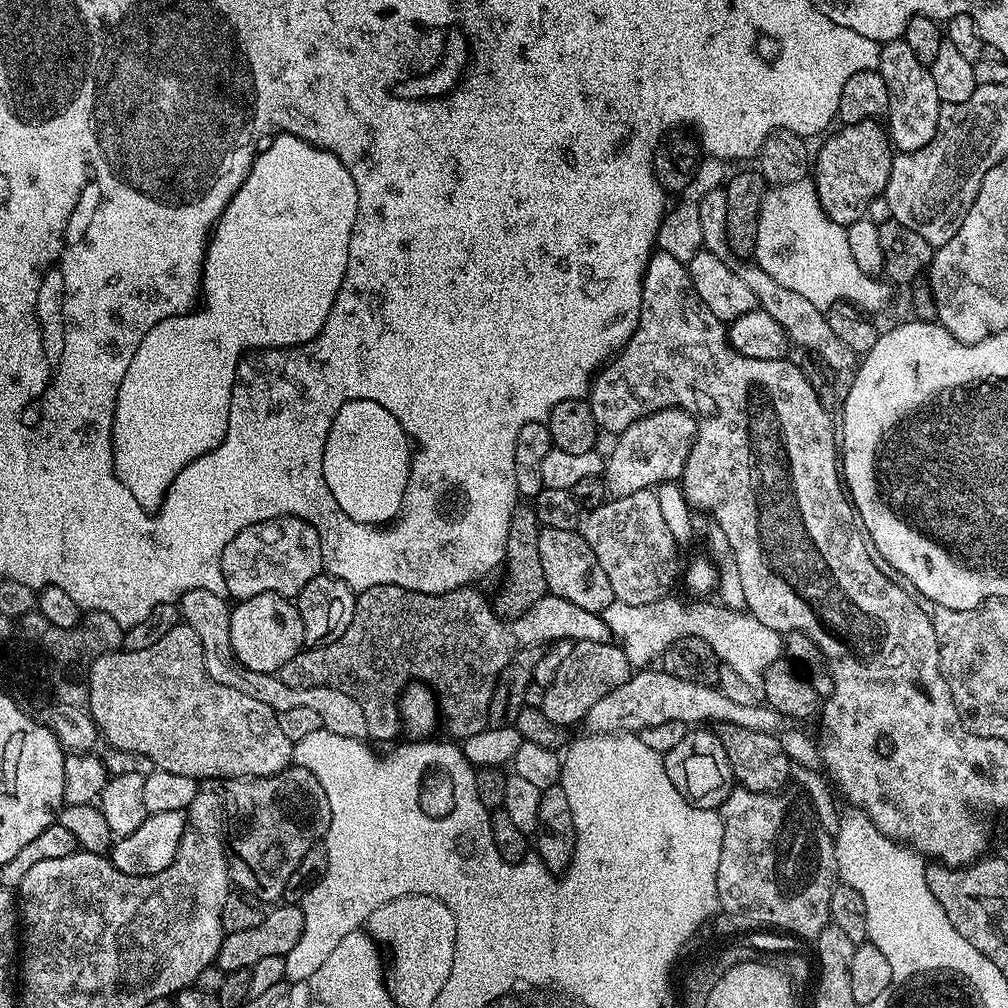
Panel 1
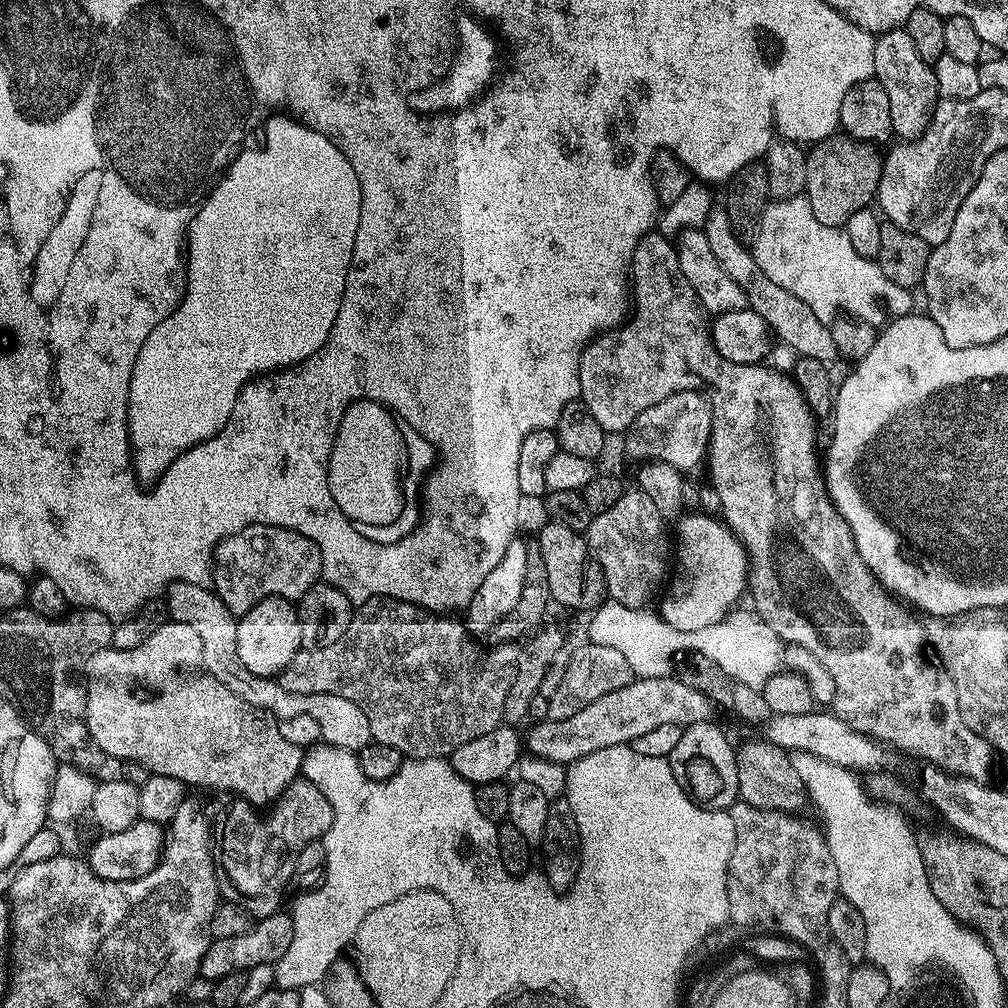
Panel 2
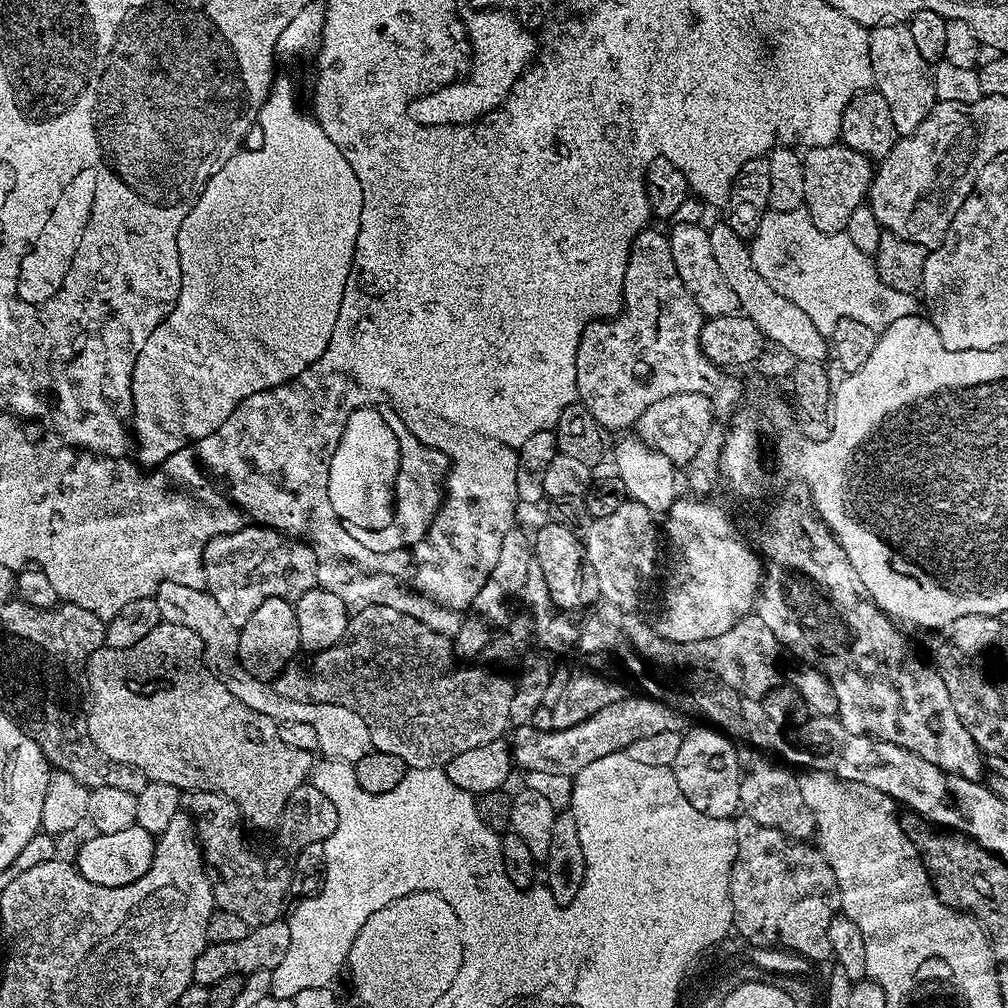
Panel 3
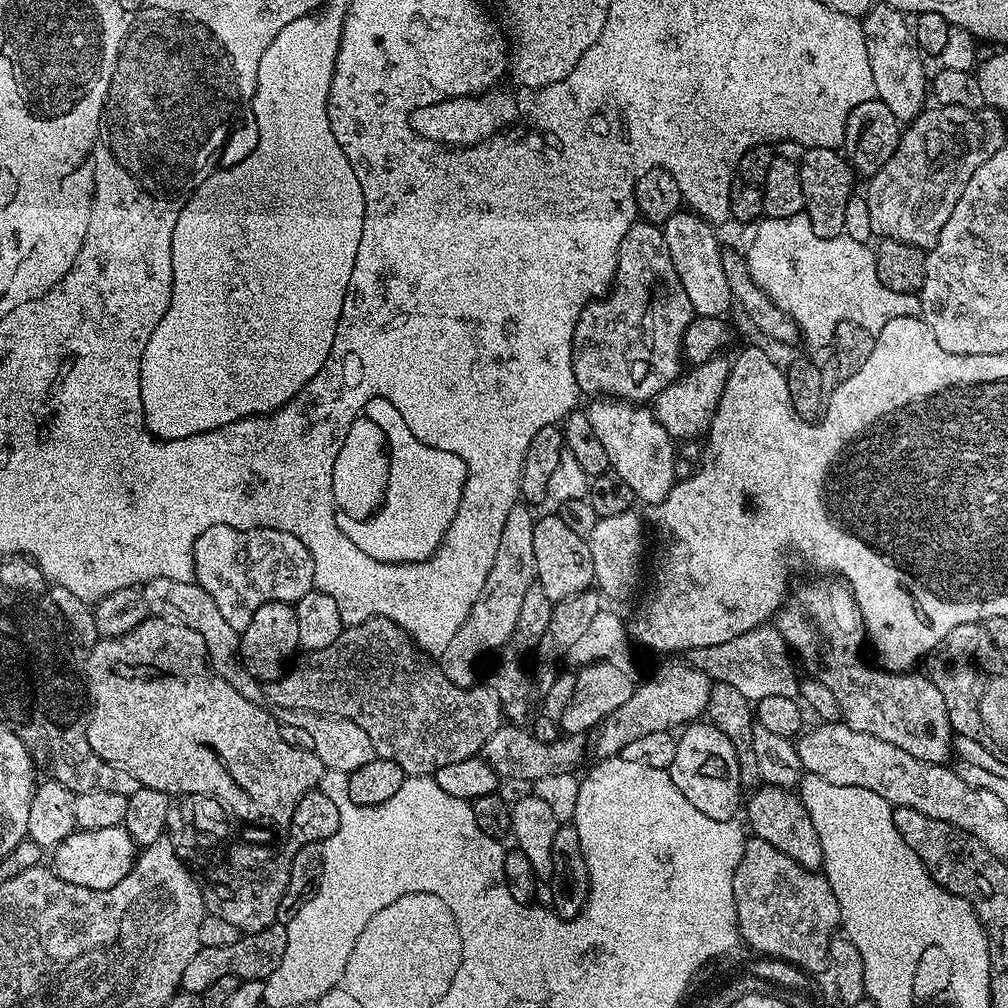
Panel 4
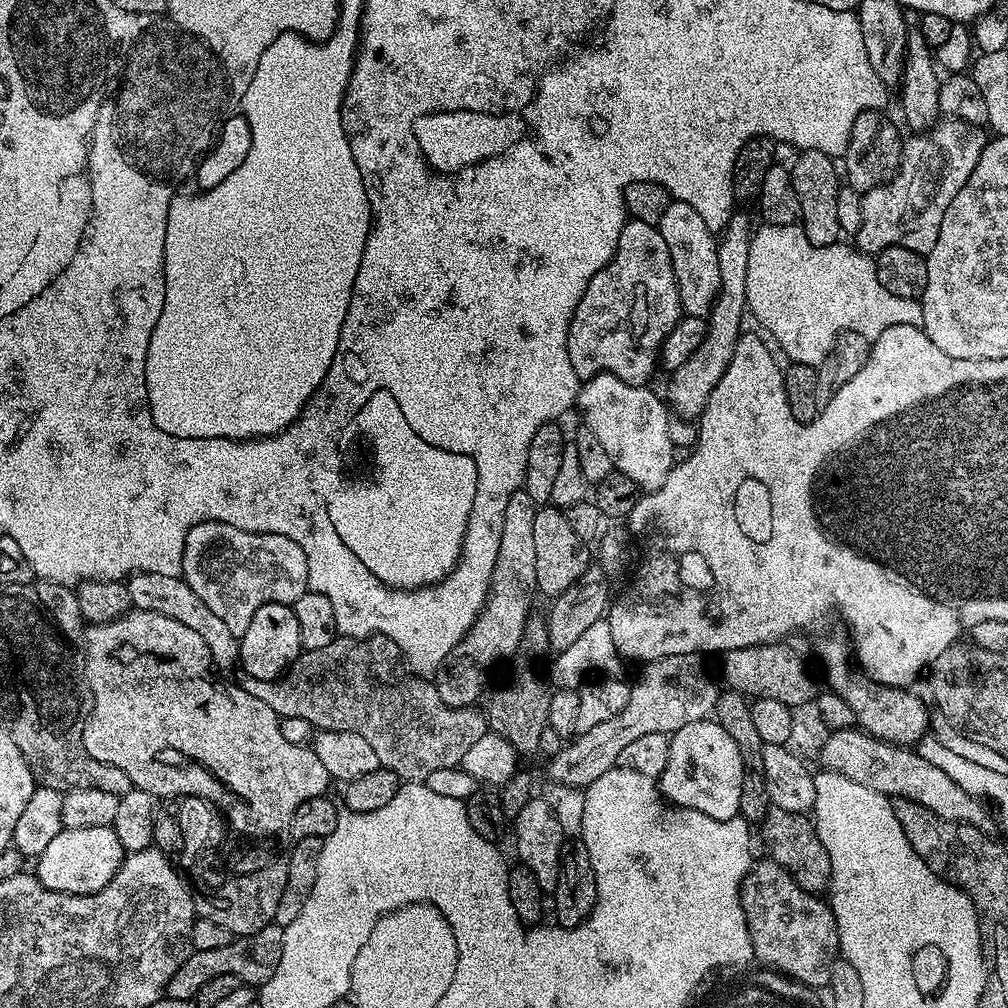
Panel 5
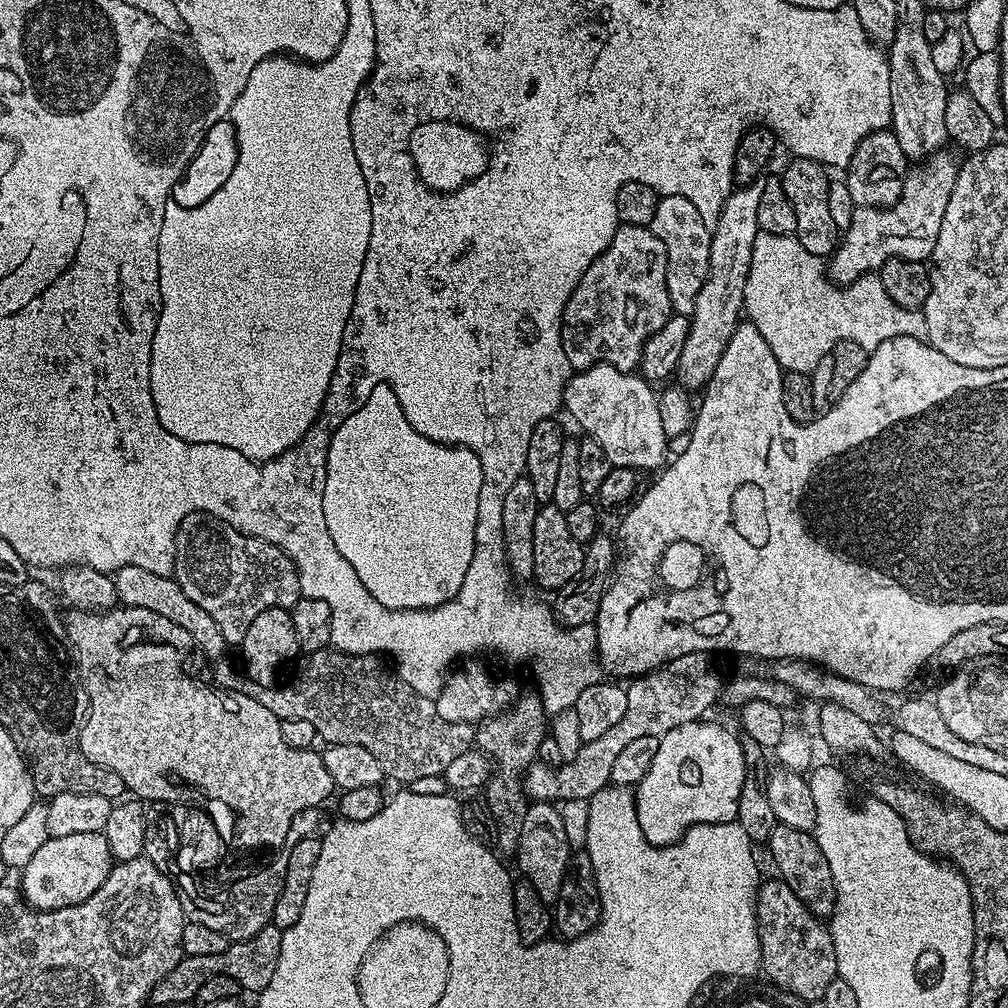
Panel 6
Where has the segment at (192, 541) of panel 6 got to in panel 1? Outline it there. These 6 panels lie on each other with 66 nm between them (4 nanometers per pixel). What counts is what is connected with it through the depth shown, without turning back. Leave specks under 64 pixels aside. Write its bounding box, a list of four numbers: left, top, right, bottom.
[222,516,324,601]

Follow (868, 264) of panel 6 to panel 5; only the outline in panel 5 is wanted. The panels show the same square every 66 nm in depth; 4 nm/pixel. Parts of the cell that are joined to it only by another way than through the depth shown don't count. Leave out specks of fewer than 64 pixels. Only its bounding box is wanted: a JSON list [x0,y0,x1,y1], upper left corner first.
[854,118,989,254]

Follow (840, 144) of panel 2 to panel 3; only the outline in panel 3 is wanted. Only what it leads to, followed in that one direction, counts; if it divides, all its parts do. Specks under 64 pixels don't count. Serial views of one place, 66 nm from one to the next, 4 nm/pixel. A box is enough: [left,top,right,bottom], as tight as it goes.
[802,142,874,236]

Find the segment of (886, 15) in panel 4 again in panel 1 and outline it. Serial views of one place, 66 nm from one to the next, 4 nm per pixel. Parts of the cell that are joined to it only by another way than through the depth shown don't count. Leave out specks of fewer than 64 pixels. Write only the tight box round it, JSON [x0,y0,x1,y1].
[878,39,940,153]

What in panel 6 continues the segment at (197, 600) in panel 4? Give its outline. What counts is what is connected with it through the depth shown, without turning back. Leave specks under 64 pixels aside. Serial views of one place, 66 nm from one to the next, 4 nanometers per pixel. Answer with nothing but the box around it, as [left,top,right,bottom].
[114,566,226,658]

